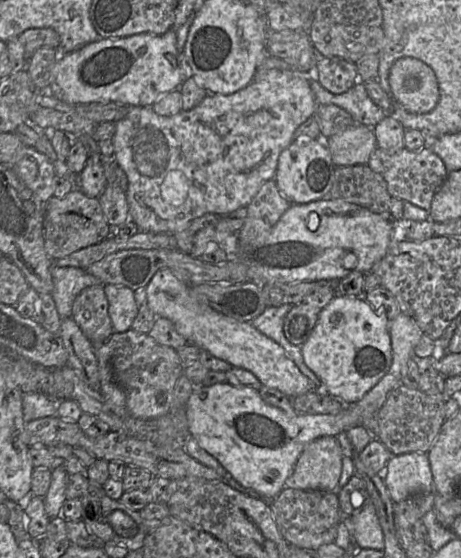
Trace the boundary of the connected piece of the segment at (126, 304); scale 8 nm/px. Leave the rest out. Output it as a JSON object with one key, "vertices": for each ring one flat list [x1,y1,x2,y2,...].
{"vertices":[[113,284,104,285,104,292,113,331,123,333,131,329,138,312,135,292,128,287]]}

